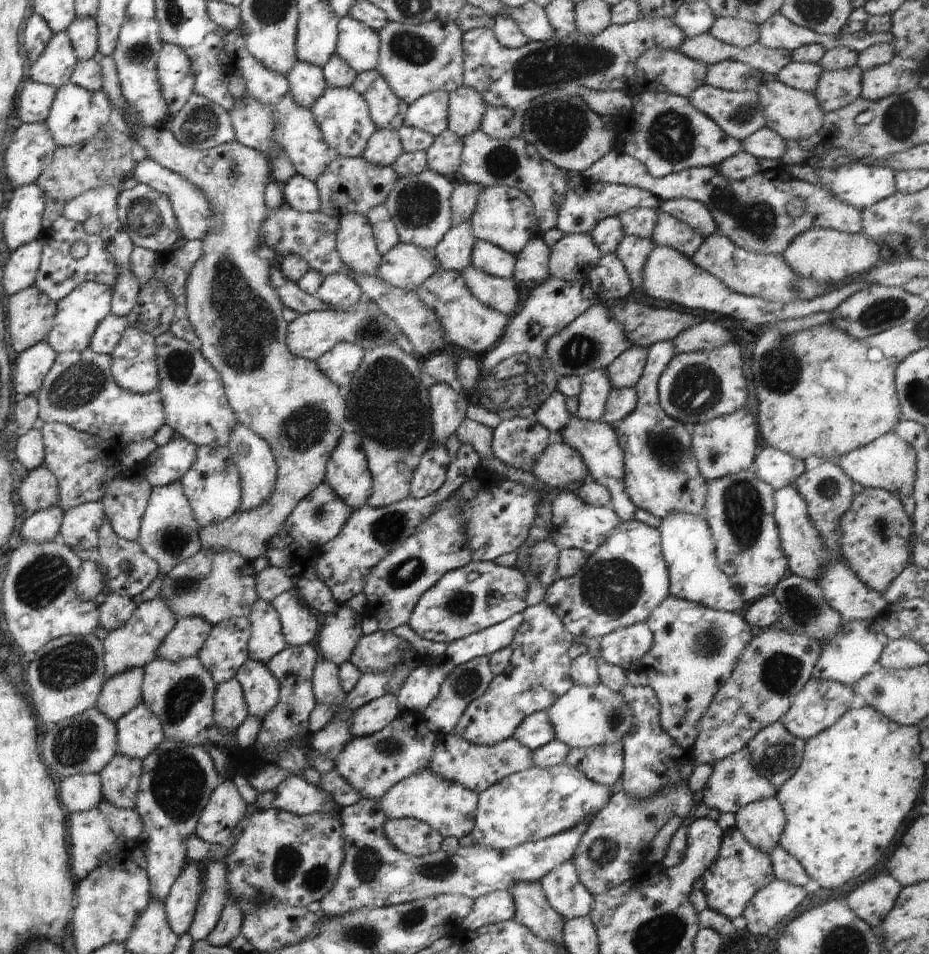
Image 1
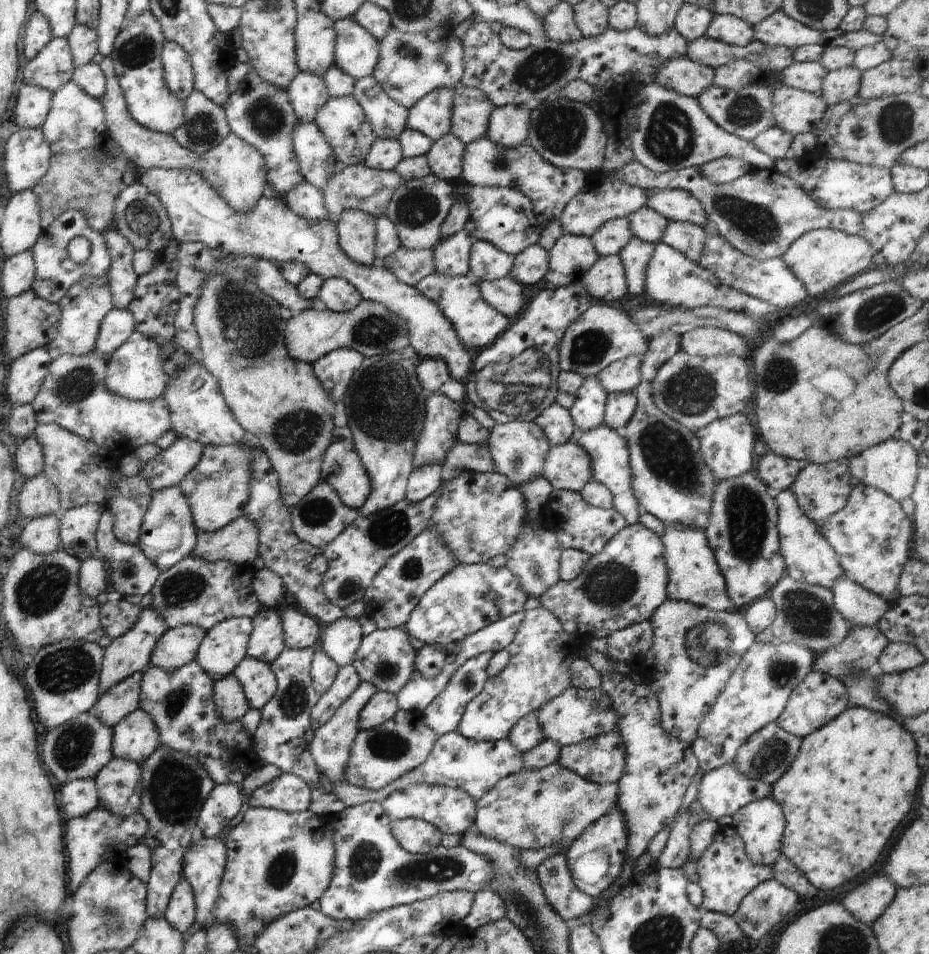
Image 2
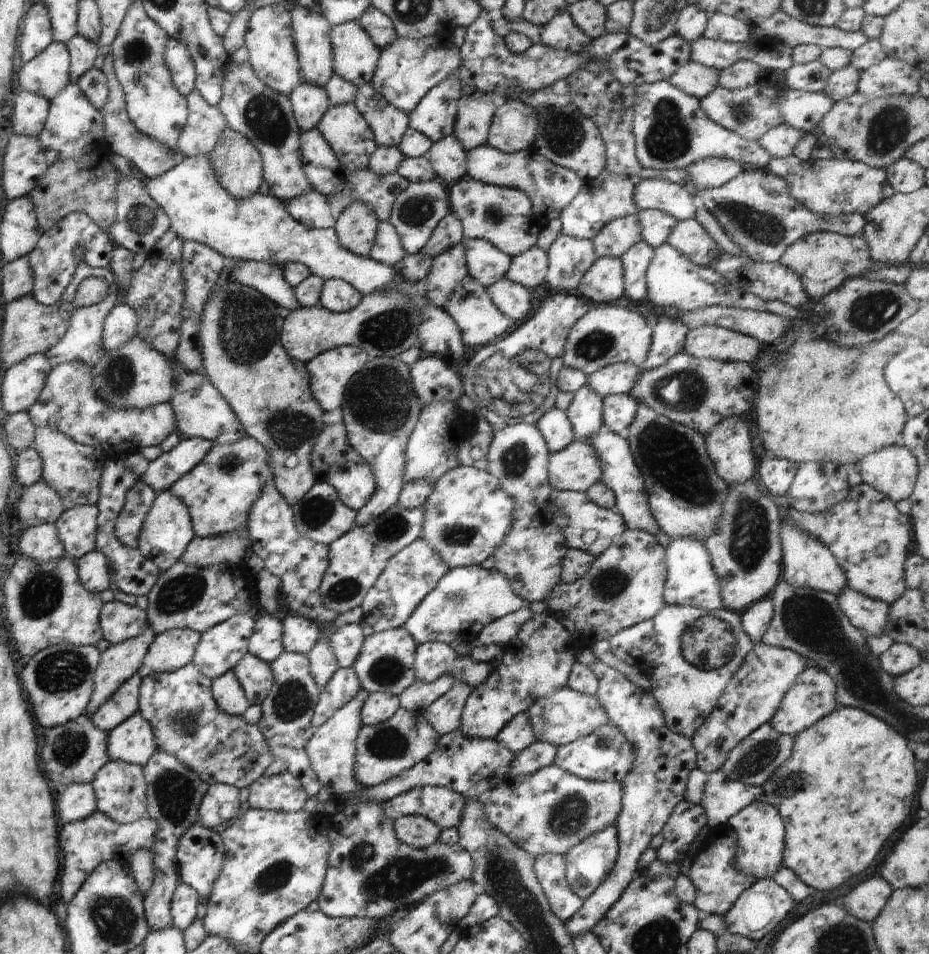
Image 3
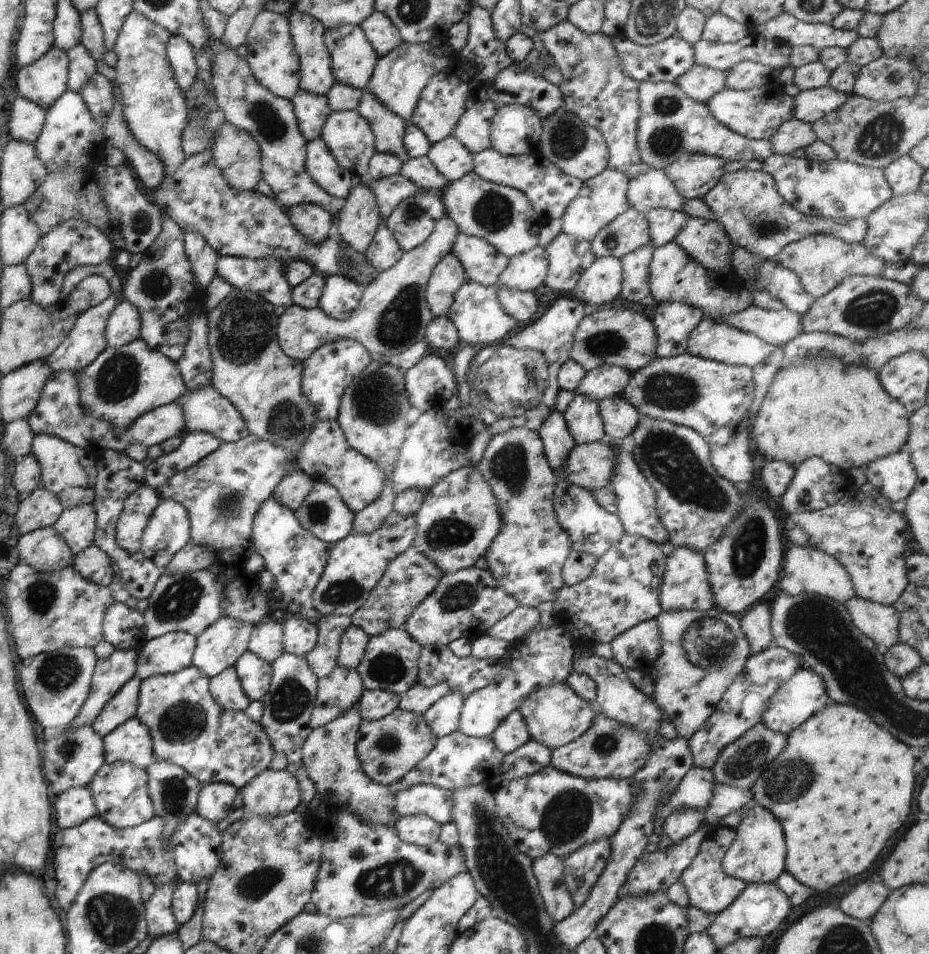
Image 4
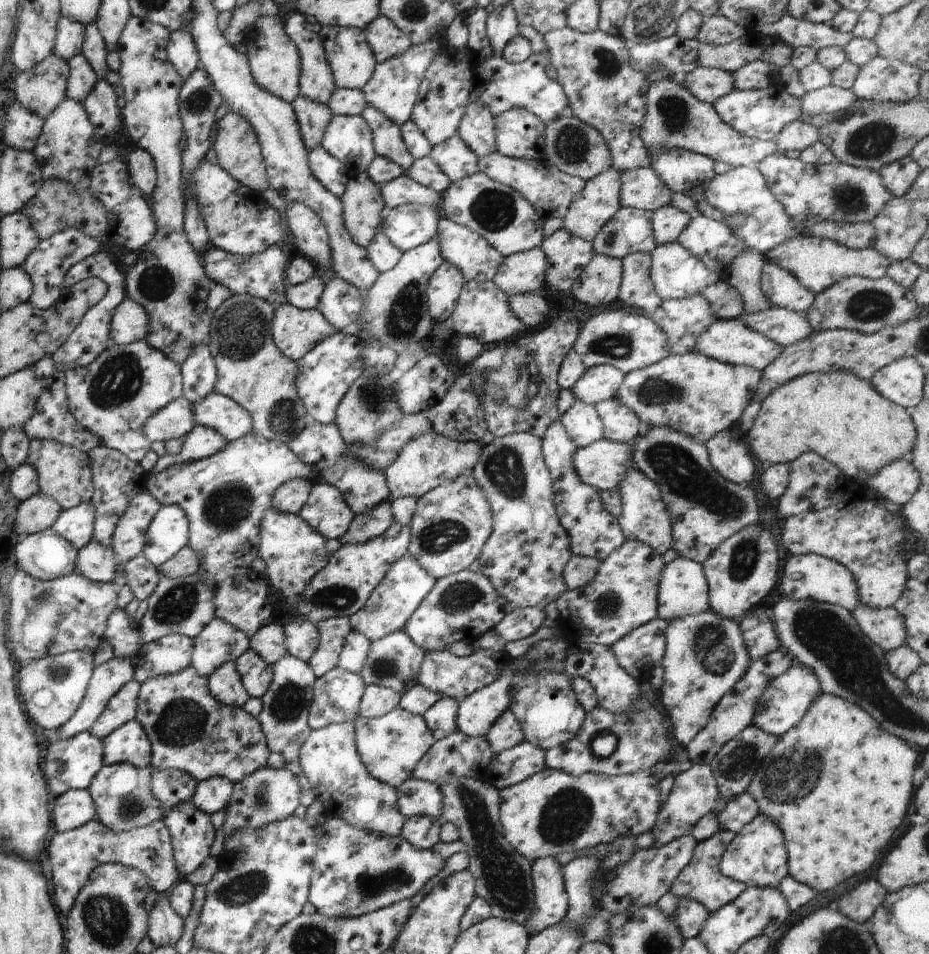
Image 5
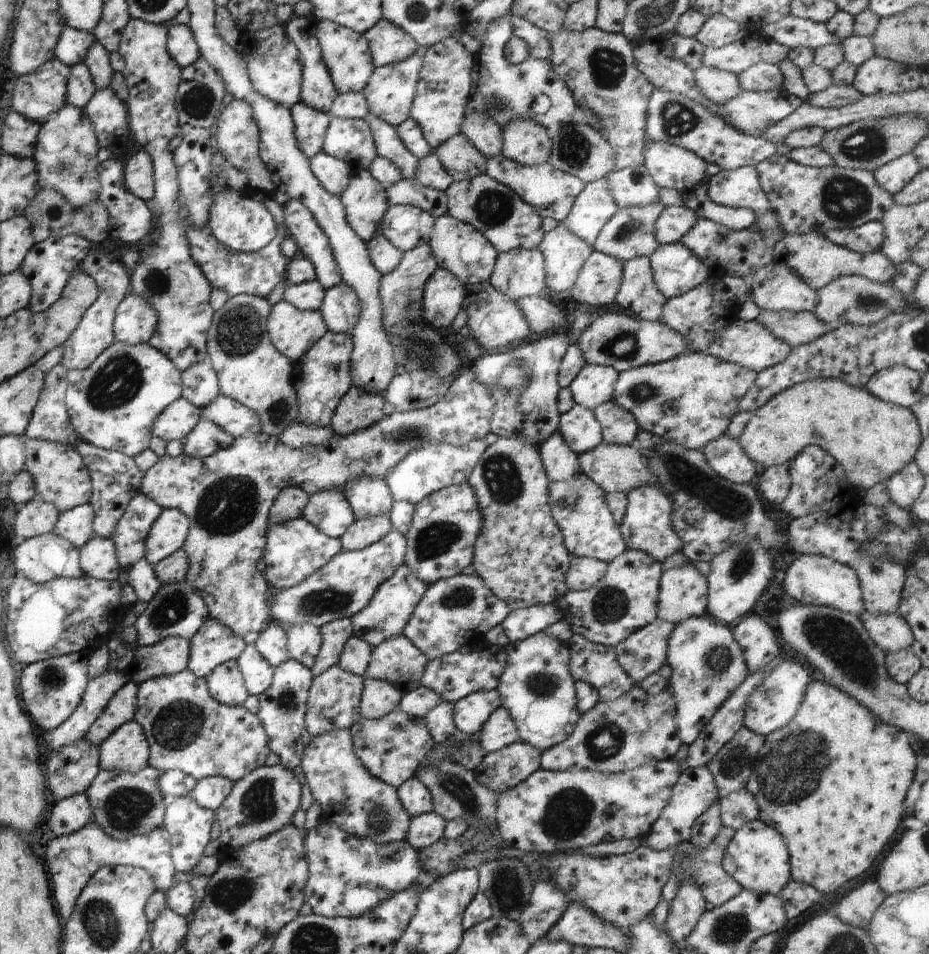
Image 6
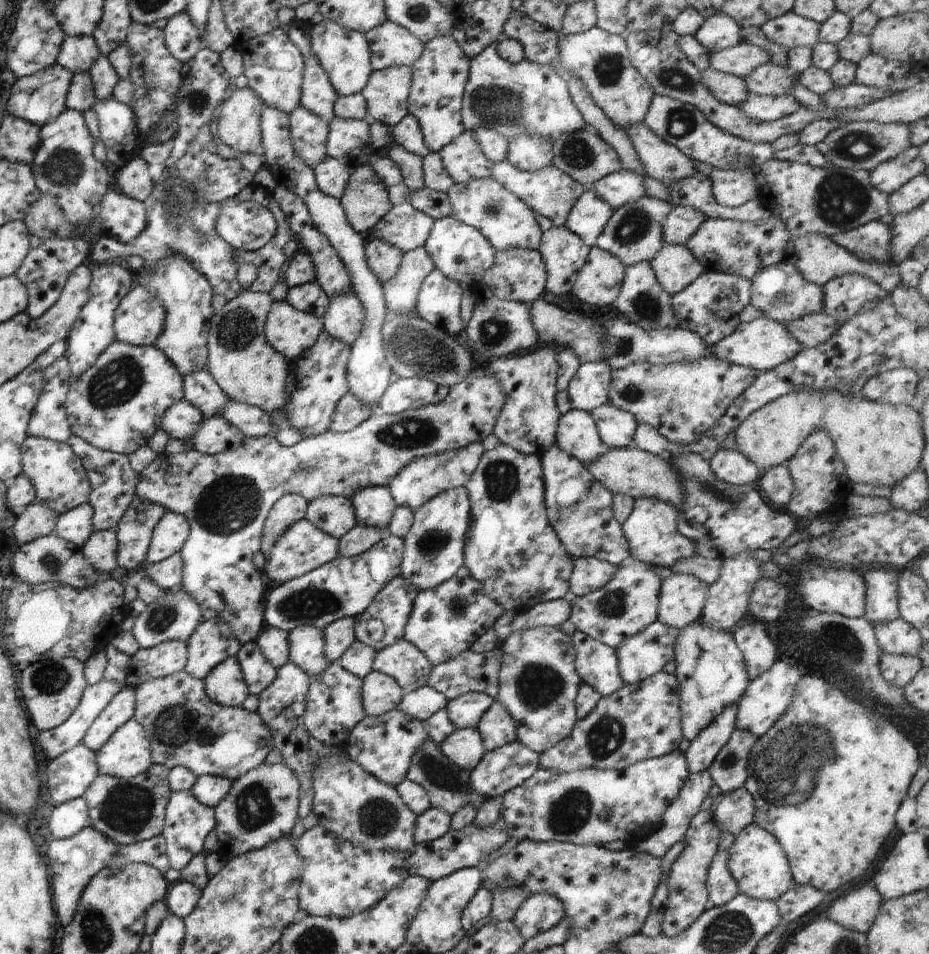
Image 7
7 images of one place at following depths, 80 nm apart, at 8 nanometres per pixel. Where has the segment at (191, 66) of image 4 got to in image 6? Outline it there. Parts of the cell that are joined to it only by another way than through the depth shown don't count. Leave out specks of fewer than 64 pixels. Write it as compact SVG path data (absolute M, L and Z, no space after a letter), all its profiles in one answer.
M177 24L167 30L166 48L181 68L192 64L201 54L192 29L187 24Z

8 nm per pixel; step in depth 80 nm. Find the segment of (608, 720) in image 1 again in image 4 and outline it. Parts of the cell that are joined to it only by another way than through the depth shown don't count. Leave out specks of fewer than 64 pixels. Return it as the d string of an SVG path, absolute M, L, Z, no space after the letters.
M564 681L534 689L521 702L520 712L524 717L529 737L537 743L555 749L576 740L585 730L588 730L598 710L594 710Z

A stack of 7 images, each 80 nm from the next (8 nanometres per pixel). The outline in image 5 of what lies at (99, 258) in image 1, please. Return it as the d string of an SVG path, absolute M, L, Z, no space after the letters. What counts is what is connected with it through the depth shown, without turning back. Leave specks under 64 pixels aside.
M68 227L47 239L42 239L21 264L33 284L33 293L30 295L29 303L39 309L50 308L56 301L65 297L64 278L66 278L69 268L103 249L106 251L108 245L84 234L84 231L78 230L76 227Z

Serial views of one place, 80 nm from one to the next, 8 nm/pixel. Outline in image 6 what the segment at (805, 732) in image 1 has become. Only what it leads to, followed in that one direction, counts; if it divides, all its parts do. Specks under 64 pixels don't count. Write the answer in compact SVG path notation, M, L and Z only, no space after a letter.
M780 661L768 671L762 682L749 694L744 709L743 726L761 735L769 735L772 731L786 726L799 710L804 691L812 681L811 674L796 662Z

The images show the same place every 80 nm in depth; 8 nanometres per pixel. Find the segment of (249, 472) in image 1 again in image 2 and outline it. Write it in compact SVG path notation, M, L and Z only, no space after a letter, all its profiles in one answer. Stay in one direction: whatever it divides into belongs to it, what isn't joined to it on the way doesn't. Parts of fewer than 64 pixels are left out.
M248 445L253 450L251 461L251 485L249 499L244 507L245 515L257 526L257 553L264 560L266 569L280 576L286 592L296 600L296 608L315 618L319 623L330 624L345 616L342 609L336 608L327 598L323 589L323 576L328 570L323 549L313 547L300 540L292 530L291 511L283 504L277 472L272 468L267 454L261 446Z

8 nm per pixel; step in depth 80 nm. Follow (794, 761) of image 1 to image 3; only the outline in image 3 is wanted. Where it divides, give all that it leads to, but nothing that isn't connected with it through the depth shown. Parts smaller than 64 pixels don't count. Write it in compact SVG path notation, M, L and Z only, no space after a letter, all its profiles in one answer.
M770 723L756 727L746 738L743 738L732 750L721 766L720 770L732 780L740 781L752 786L761 786L768 777L788 760L793 744L794 735L783 735L776 732Z

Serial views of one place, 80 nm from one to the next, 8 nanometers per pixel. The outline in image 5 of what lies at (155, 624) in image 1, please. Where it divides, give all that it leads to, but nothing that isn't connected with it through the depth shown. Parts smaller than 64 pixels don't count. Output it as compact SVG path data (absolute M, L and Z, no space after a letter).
M116 659L94 668L89 685L72 718L47 738L50 743L69 739L92 728L104 712L108 701L127 683L134 679L134 660Z

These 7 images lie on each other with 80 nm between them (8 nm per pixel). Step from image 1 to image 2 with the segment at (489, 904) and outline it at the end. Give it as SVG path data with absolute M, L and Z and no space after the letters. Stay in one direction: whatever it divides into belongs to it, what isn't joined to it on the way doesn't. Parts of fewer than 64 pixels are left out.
M478 891L475 894L468 916L462 919L462 930L464 932L476 930L486 923L504 919L505 916L506 909L503 898L492 891Z

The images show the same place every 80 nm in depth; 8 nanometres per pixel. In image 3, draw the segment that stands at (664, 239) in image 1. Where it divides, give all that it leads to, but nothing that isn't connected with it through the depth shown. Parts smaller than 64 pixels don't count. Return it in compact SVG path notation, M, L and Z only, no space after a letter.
M694 218L678 221L667 240L689 261L710 267L719 256L718 242Z

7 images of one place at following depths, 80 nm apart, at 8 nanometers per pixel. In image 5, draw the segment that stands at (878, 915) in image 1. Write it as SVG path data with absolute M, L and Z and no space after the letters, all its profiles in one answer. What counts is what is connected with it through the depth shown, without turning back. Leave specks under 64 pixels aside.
M866 880L852 892L838 900L838 910L857 923L868 926L875 910L880 906L887 890L877 880Z

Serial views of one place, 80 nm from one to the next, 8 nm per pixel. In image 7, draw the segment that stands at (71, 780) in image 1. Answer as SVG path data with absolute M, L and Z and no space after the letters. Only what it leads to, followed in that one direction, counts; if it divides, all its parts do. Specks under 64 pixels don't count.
M84 797L60 803L50 816L50 839L67 839L91 826L88 803Z

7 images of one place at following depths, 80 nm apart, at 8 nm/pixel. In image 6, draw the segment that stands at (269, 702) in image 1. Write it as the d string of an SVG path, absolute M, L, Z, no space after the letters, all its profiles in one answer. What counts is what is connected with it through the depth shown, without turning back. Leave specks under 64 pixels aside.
M249 644L236 661L250 695L258 696L272 684L275 667L259 653L254 644Z

